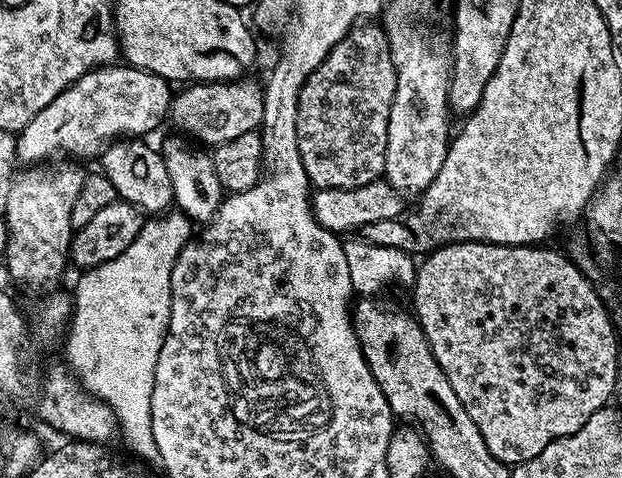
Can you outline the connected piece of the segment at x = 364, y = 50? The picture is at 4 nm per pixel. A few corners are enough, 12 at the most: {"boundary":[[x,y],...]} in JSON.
{"boundary":[[358,23],[299,91],[309,184],[385,172],[395,63]]}

